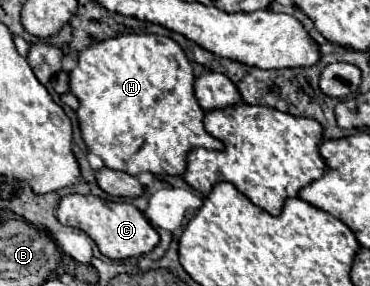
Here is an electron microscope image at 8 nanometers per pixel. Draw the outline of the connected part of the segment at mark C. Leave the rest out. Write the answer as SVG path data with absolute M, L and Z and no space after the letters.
M66 195L56 209L56 217L62 225L70 225L74 229L82 229L84 233L88 233L98 245L100 253L110 259L126 259L126 257L138 257L150 253L160 241L160 235L144 217L144 213L126 201L110 201L92 195L88 197Z

